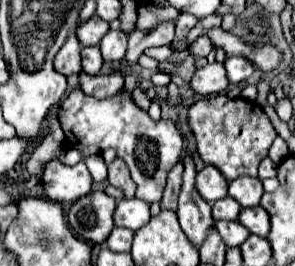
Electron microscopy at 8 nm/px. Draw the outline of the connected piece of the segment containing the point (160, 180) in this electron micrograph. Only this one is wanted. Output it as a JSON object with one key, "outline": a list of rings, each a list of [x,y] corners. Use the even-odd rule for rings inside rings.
{"outline":[[[73,89],[59,107],[59,123],[65,133],[65,149],[77,149],[83,157],[99,155],[107,149],[115,149],[117,157],[123,159],[131,171],[133,181],[137,183],[137,197],[153,203],[159,201],[165,189],[167,173],[181,157],[183,151],[183,137],[171,119],[159,119],[153,121],[147,111],[139,109],[127,89],[121,89],[117,95],[107,99],[95,99],[91,95],[85,95],[81,89]],[[139,141],[151,141],[157,155],[157,169],[155,173],[147,173],[137,157],[137,145]]]}

